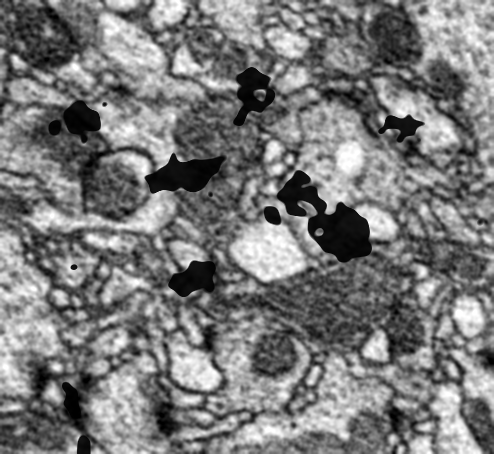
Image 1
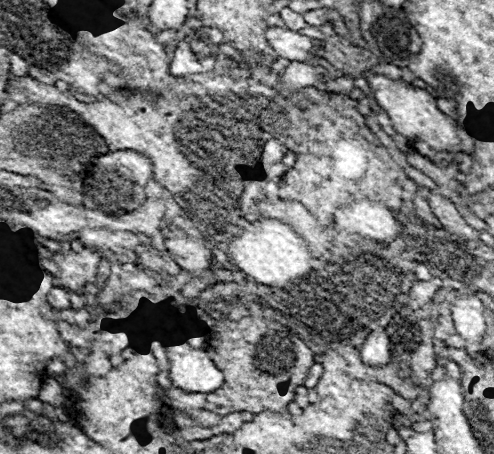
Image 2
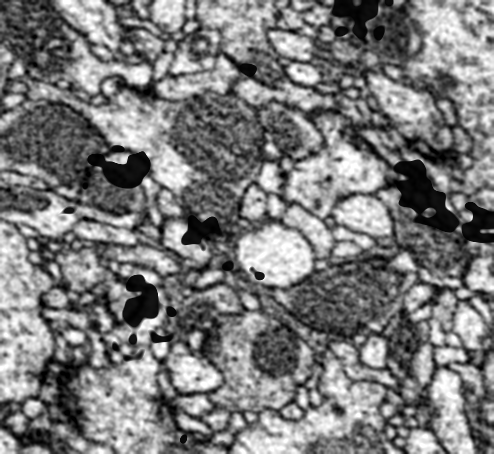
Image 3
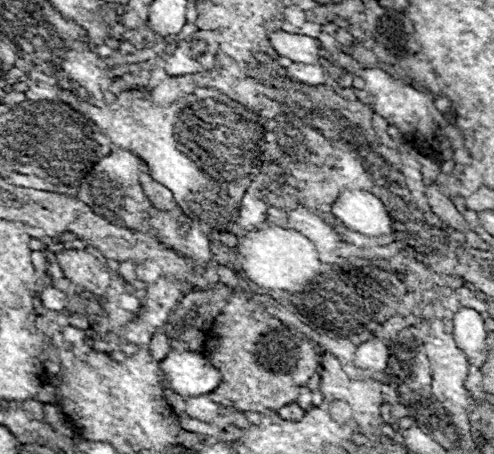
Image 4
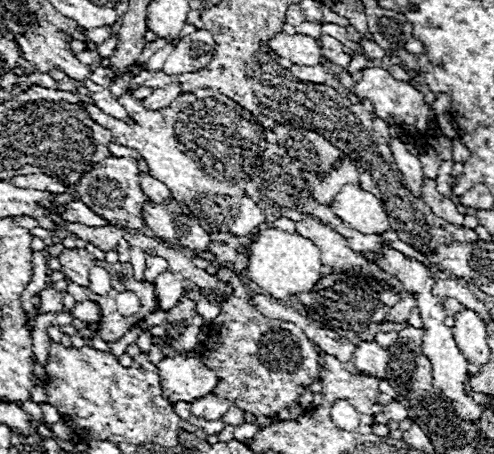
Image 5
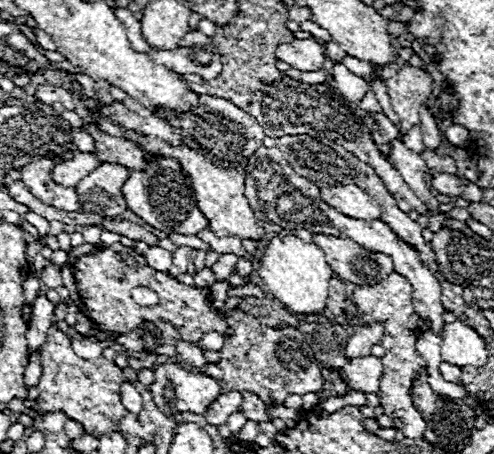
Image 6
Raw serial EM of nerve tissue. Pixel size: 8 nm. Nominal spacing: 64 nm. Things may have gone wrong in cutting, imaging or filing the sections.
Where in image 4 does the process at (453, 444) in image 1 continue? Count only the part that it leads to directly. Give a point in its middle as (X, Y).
(449, 366)

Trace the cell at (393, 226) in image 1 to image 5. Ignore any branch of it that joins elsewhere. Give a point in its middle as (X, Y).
(357, 208)

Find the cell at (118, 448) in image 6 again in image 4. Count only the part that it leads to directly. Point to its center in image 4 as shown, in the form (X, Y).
(101, 451)

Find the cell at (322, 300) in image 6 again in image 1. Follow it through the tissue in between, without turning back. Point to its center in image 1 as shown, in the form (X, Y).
(265, 249)

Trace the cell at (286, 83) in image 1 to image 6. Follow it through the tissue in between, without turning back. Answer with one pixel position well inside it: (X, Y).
(317, 78)

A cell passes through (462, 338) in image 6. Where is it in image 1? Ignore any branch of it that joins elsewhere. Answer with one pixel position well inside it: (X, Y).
(468, 312)

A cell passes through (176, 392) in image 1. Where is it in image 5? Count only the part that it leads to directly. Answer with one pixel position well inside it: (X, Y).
(211, 408)

